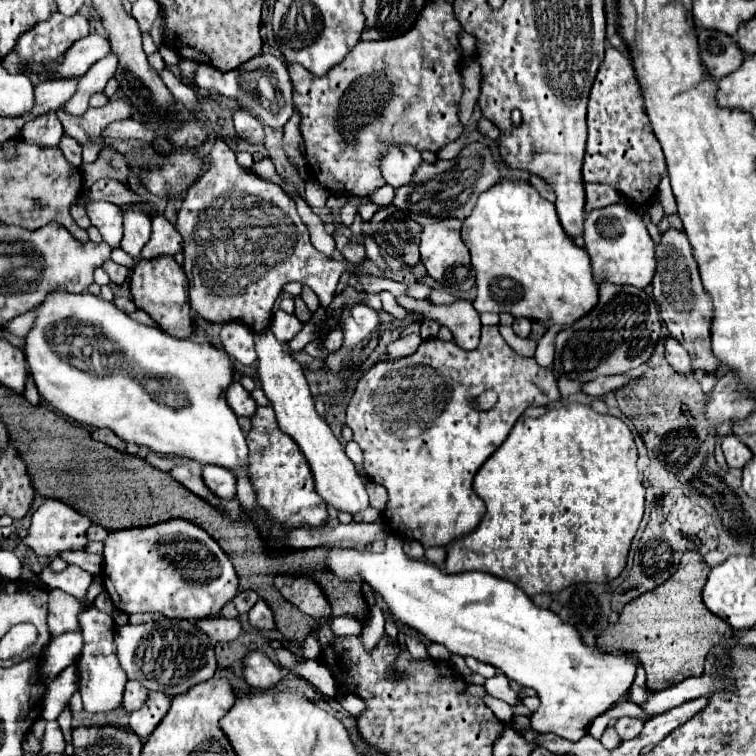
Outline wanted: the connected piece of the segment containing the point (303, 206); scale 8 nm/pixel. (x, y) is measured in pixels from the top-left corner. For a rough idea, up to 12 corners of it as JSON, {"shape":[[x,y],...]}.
{"shape":[[292,196],[312,244],[324,256],[334,254],[334,238],[300,196]]}

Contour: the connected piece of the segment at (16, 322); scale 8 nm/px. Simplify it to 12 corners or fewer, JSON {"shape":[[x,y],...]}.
{"shape":[[30,312],[4,326],[6,332],[24,338],[32,326]]}

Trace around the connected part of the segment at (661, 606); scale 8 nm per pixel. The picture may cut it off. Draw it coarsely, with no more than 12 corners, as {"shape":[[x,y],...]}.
{"shape":[[710,568],[672,578],[624,606],[610,648],[652,692],[704,672],[730,624],[702,604]]}

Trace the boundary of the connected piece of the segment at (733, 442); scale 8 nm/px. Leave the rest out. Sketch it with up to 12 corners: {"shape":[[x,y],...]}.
{"shape":[[734,434],[722,440],[730,468],[744,468],[752,452]]}

